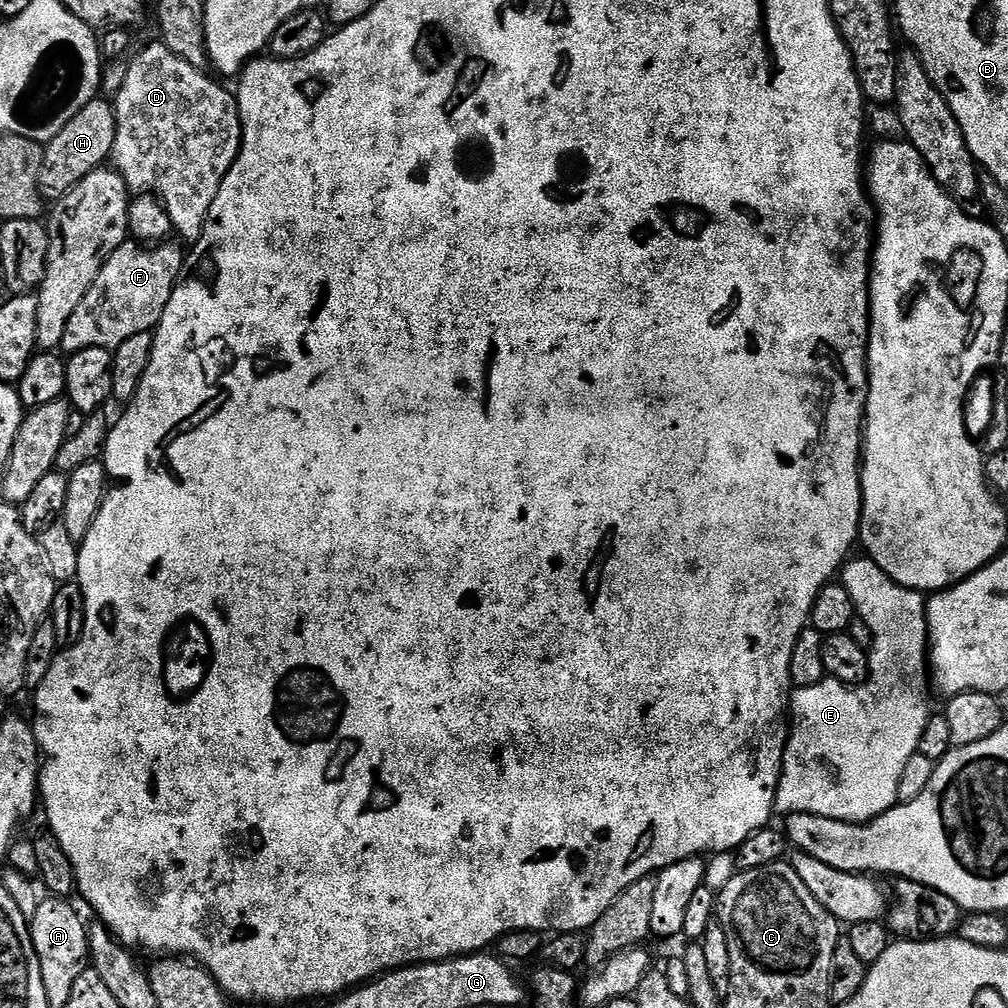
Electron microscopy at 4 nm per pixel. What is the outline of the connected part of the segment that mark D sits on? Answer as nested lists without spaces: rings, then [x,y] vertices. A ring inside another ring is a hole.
[[[156,42],[156,44],[152,44],[149,46],[148,49],[145,50],[144,53],[141,54],[141,56],[133,55],[131,57],[132,65],[129,66],[128,72],[127,68],[126,71],[123,73],[122,79],[120,81],[120,88],[117,90],[116,93],[114,93],[114,107],[116,110],[116,137],[114,138],[114,146],[112,147],[112,155],[110,157],[111,163],[115,165],[115,167],[118,169],[121,176],[125,177],[131,185],[133,189],[136,190],[144,190],[147,188],[144,188],[147,186],[147,184],[152,184],[155,182],[155,180],[160,180],[163,178],[163,176],[177,176],[178,179],[180,179],[180,220],[178,216],[178,228],[180,231],[180,228],[182,231],[185,232],[186,235],[189,236],[189,238],[195,237],[197,235],[198,229],[203,225],[204,223],[204,217],[207,216],[208,211],[210,210],[210,206],[214,206],[214,198],[218,194],[218,190],[222,186],[222,182],[226,178],[226,174],[229,170],[232,168],[232,163],[235,162],[235,160],[238,158],[238,154],[240,153],[240,133],[242,131],[240,126],[240,107],[236,105],[236,97],[233,95],[231,91],[227,92],[226,89],[223,88],[220,84],[215,84],[214,81],[211,80],[210,77],[207,76],[207,71],[195,68],[193,64],[190,62],[186,62],[182,58],[178,58],[178,54],[174,54],[168,47],[165,46],[162,42]]]

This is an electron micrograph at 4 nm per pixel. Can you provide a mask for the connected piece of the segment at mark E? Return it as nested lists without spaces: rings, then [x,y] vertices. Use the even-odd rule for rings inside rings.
[[[871,558],[864,560],[849,559],[842,569],[842,583],[850,598],[856,603],[859,619],[872,631],[872,643],[868,653],[868,680],[859,686],[849,686],[831,678],[819,680],[814,686],[796,688],[790,696],[790,731],[788,745],[784,748],[784,769],[780,771],[780,785],[776,791],[776,808],[784,814],[805,812],[815,816],[825,816],[835,820],[845,820],[847,824],[862,824],[888,812],[898,800],[898,782],[902,778],[902,770],[906,770],[906,762],[920,751],[922,730],[926,730],[926,722],[930,715],[928,709],[928,688],[930,692],[930,653],[928,651],[928,610],[926,596],[914,588],[903,588],[879,568]]]

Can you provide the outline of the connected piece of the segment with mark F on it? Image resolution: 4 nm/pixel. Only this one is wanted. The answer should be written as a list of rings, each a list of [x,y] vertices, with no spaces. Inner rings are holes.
[[[125,242],[110,254],[110,258],[102,266],[98,278],[90,286],[86,298],[78,302],[78,310],[70,314],[70,322],[66,322],[66,334],[62,334],[60,348],[65,353],[81,352],[91,348],[114,350],[126,342],[126,338],[134,338],[134,334],[152,332],[159,324],[166,310],[166,302],[170,302],[170,294],[181,279],[186,268],[186,252],[173,242],[161,242],[155,246],[145,246],[140,242]]]

